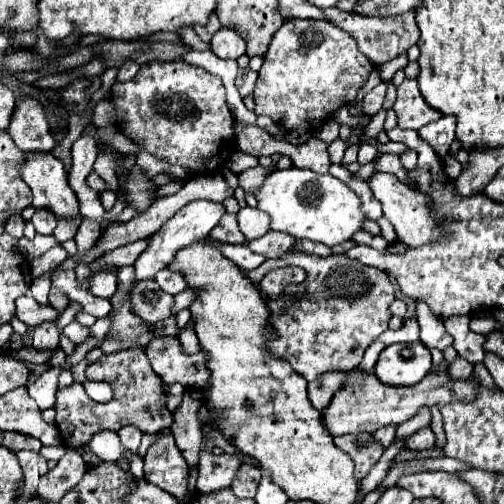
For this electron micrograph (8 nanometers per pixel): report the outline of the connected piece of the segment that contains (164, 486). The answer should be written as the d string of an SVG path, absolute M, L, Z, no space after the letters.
M163 434L149 446L145 456L145 478L181 502L189 498L189 468L171 434Z

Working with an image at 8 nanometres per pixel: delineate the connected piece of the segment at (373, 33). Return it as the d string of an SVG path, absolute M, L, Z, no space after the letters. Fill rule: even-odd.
M325 8L325 14L327 14L329 22L333 22L335 26L339 26L341 30L349 32L355 38L361 52L373 64L383 64L383 62L393 60L399 54L405 54L419 40L419 28L415 24L415 14L413 12L393 16L393 18L365 18L365 16L357 16L353 12L343 12L339 8Z

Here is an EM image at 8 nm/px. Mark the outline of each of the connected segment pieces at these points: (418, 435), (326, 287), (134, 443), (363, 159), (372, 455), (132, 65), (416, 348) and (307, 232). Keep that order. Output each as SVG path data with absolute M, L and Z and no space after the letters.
M423 428L423 430L415 432L413 436L407 438L407 444L405 444L405 448L409 448L409 450L427 450L433 446L435 446L435 434L431 428Z
M292 253L270 261L301 266L307 272L307 280L303 284L289 284L281 298L267 300L271 310L269 322L277 332L277 338L269 342L269 350L277 358L291 362L293 370L309 382L325 372L355 370L369 344L387 330L391 318L389 306L395 300L389 276L343 254L321 258Z
M125 426L125 428L121 428L117 434L119 434L119 438L121 438L121 444L123 444L125 448L129 448L129 450L137 452L137 448L139 448L139 442L141 442L141 438L143 438L143 434L139 432L139 428Z
M359 144L359 164L367 164L377 158L377 148L373 144Z
M357 434L357 436L337 436L335 446L351 456L355 462L355 480L363 480L373 464L381 458L383 448L373 440L369 434Z
M125 60L125 64L119 68L117 80L127 82L127 80L131 80L131 78L137 74L137 70L139 70L139 64L137 64L135 60Z
M421 342L387 346L375 366L377 378L387 386L413 386L431 372L431 354Z
M291 166L287 170L275 170L269 176L269 180L265 180L261 192L257 192L257 208L271 216L271 230L287 232L295 238L323 242L327 246L335 246L351 240L353 234L363 230L363 222L367 220L367 216L361 210L361 198L355 194L353 188L333 178L331 174L315 174L311 170L297 168L297 166Z

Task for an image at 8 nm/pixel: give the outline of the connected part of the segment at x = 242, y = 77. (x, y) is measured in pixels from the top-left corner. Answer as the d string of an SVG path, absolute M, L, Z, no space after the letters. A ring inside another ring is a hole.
M249 68L239 70L239 74L237 74L237 78L235 78L235 86L237 86L241 98L247 98L247 96L253 94L255 80L257 80L257 72L253 72L253 70L249 70Z

